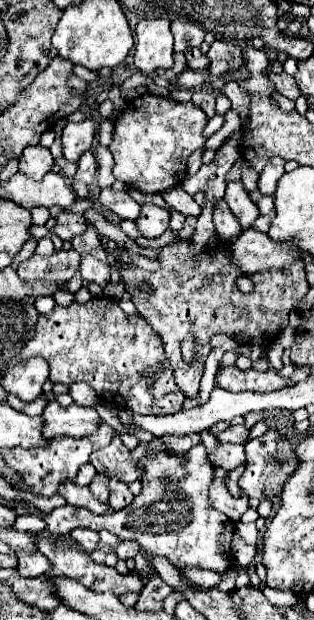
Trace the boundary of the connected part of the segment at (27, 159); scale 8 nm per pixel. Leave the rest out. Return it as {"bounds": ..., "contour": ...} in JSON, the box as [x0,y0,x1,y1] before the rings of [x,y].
{"bounds":[19,145,53,179],"contour":[[[35,145],[29,147],[21,153],[19,157],[19,173],[31,177],[31,179],[41,179],[45,173],[49,173],[53,167],[53,157],[49,153],[49,149]]]}

